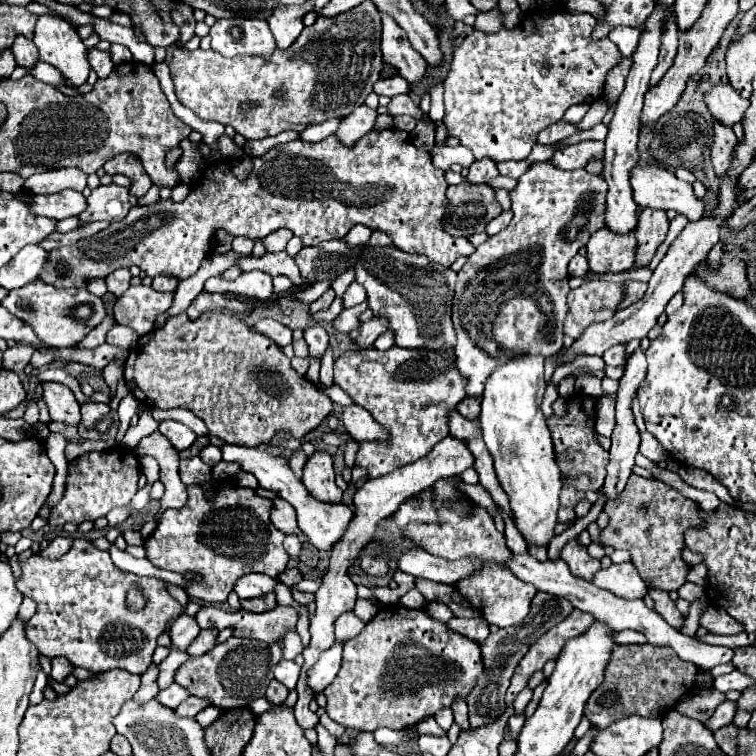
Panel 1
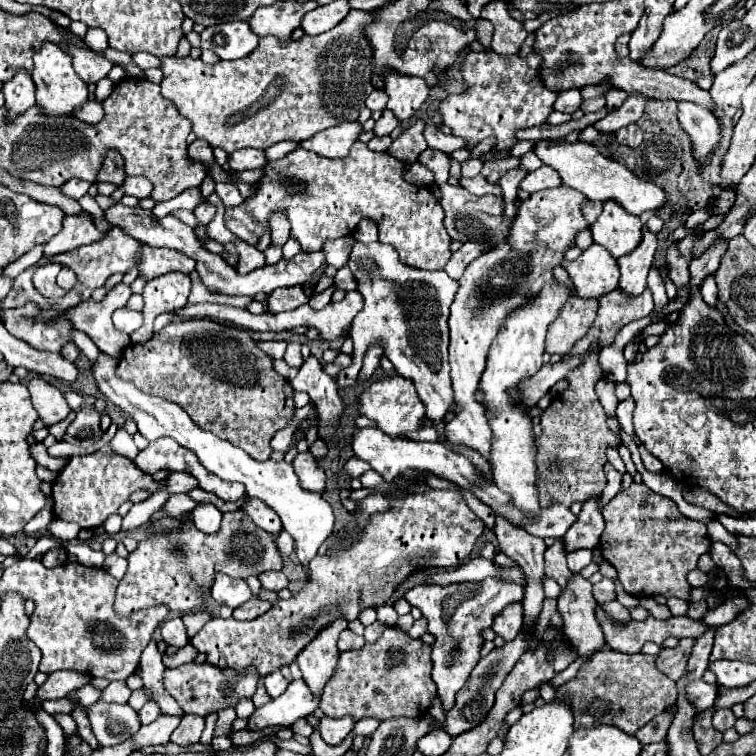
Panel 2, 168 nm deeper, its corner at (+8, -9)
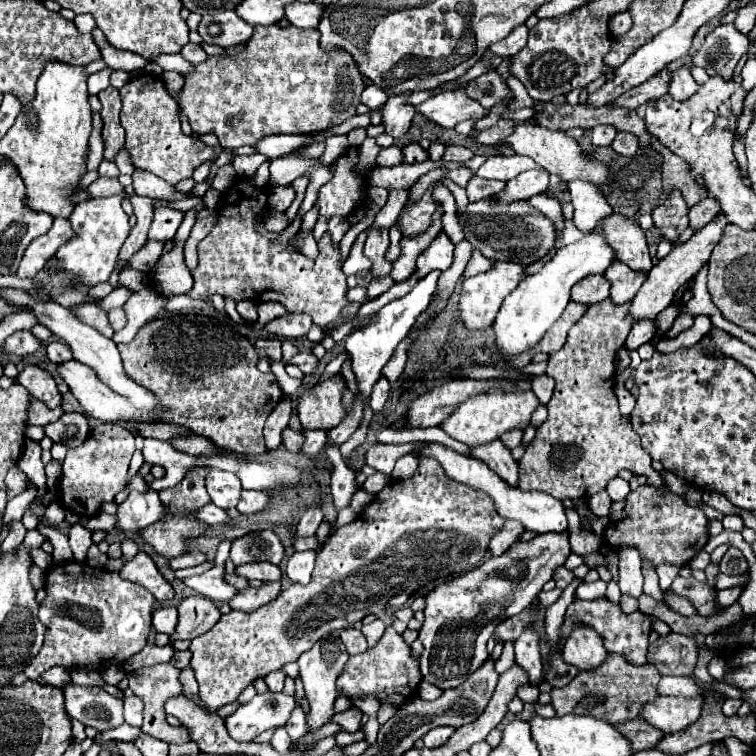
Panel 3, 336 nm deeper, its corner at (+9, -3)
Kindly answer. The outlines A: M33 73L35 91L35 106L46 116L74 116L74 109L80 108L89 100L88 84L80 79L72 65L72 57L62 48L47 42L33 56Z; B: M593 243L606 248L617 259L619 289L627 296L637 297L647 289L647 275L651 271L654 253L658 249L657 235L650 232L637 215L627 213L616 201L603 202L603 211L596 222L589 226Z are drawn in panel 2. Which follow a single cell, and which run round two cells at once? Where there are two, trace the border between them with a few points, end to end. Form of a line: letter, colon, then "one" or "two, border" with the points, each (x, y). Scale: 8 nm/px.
A: one
B: two, border (643, 226), (641, 240), (630, 252), (617, 260)

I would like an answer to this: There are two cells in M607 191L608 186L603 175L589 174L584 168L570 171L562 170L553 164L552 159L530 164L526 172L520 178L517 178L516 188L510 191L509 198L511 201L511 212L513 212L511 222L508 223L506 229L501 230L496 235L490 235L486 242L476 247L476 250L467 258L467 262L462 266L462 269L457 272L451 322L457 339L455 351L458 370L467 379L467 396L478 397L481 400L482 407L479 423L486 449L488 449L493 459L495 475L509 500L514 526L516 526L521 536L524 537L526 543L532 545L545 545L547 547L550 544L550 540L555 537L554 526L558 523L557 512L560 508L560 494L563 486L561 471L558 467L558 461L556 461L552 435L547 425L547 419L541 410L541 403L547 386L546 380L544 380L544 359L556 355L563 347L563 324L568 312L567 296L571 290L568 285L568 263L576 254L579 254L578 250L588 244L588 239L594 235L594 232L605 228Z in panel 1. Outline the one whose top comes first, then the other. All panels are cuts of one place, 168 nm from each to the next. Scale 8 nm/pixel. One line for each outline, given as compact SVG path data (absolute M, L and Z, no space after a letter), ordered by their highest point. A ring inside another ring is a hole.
M551 160L542 162L534 162L526 169L526 172L517 178L516 188L510 191L511 212L513 218L508 223L506 229L501 230L496 235L490 235L490 238L476 247L476 250L467 258L467 262L462 269L457 272L457 282L454 289L453 307L451 312L451 322L456 334L456 357L458 370L462 376L467 379L466 393L469 397L480 398L483 395L485 383L494 372L495 368L499 368L507 364L511 360L524 356L542 356L548 358L556 355L562 349L564 332L563 324L568 312L567 296L570 293L568 263L576 254L579 254L583 246L588 244L588 239L594 235L594 232L605 228L606 219L606 196L608 186L603 175L589 174L584 168L578 170L562 170L553 164Z
M542 356L519 357L495 368L485 383L483 395L479 398L482 403L479 423L486 449L493 459L495 475L509 500L514 526L524 537L526 543L547 547L550 540L555 537L554 526L558 523L557 512L560 508L560 494L563 485L552 435L547 425L547 419L541 410L547 386L546 380L544 380L544 369L544 357Z

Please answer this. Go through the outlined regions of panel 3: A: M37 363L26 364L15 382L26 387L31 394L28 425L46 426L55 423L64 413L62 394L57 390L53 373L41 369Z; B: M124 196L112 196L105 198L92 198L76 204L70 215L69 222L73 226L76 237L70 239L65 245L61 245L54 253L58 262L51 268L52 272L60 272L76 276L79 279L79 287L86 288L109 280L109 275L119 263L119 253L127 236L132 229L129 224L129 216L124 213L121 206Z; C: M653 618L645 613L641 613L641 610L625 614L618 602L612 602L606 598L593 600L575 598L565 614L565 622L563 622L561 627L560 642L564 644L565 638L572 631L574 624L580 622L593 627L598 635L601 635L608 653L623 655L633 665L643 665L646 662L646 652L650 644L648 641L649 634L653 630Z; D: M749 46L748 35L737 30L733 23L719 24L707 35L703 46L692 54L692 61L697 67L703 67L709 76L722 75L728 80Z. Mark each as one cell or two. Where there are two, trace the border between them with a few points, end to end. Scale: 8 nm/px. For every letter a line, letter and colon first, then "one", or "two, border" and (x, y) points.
A: two, border (32, 398), (41, 400), (49, 408), (61, 407)
B: one
C: one
D: one

